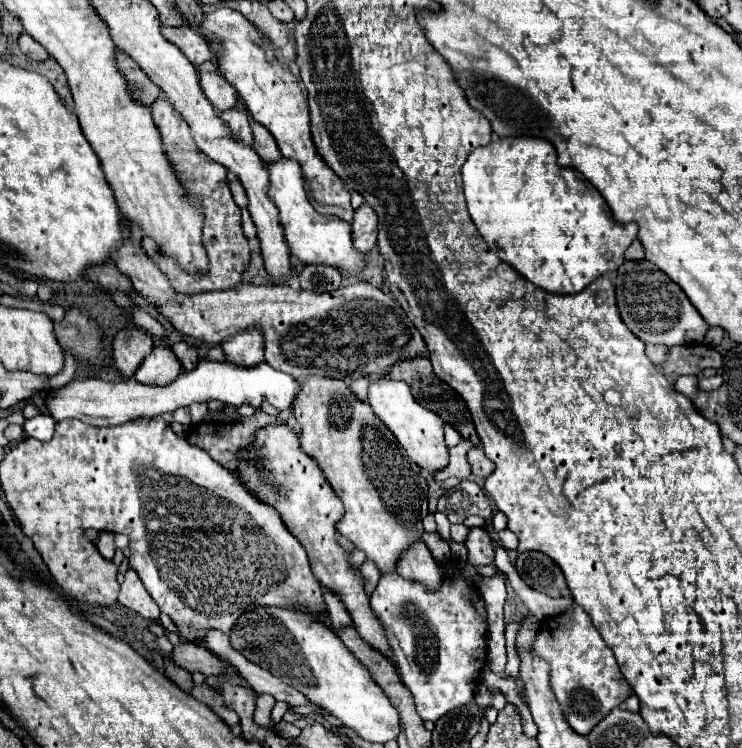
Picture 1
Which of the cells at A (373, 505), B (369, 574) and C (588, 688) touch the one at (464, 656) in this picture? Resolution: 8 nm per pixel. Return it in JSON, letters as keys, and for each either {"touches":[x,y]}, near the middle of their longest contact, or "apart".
{"A":{"touches":[388,573]},"B":{"touches":[375,587]},"C":"apart"}

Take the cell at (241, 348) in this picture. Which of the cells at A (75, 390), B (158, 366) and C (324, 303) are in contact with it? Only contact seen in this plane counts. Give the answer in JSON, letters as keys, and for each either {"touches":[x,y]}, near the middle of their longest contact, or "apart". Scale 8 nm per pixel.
{"A":{"touches":[244,367]},"B":"apart","C":{"touches":[249,331]}}

